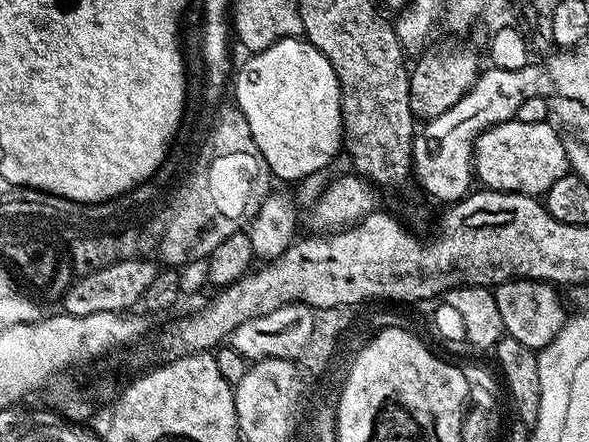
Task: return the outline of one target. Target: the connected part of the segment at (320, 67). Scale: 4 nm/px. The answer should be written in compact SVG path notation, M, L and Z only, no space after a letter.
M303 37L282 39L269 45L269 49L254 52L244 61L243 68L234 72L233 86L235 103L245 113L249 133L253 133L253 141L257 149L261 149L261 157L265 157L276 180L298 181L328 170L326 167L334 161L335 154L340 154L343 146L341 93L333 65L329 65L312 43Z

